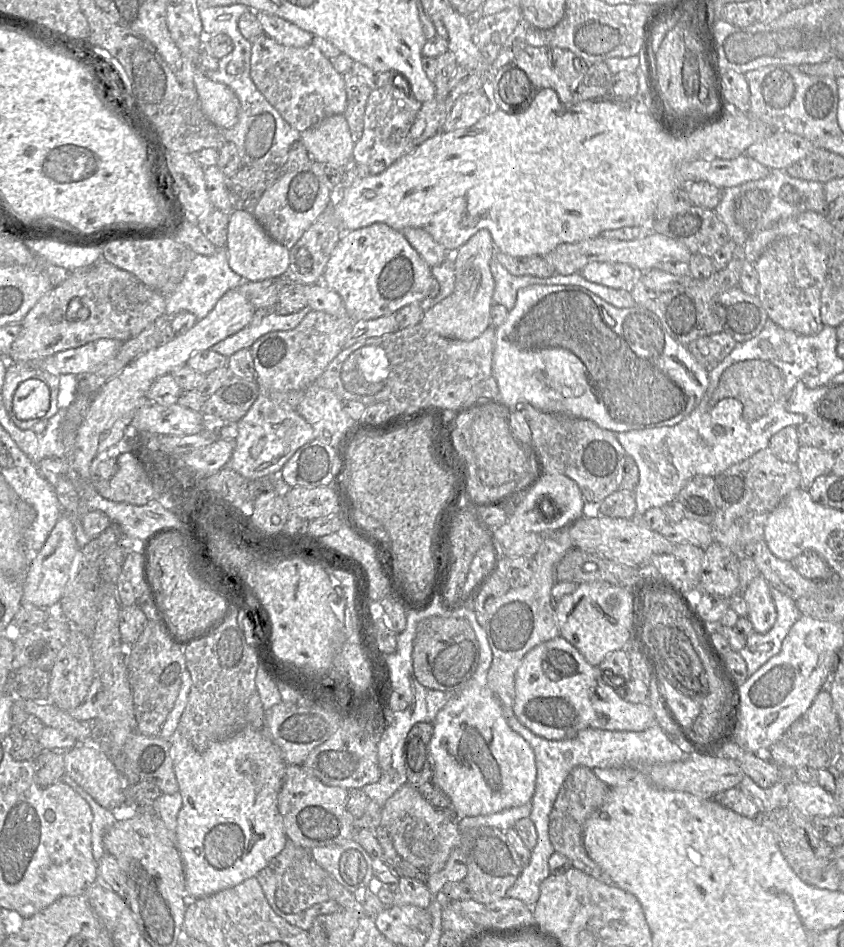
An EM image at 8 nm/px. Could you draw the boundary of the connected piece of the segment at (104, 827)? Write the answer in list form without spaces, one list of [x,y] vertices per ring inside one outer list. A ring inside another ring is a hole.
[[[64,774],[62,781],[71,786],[91,807],[93,819],[91,824],[91,842],[93,857],[98,862],[107,852],[103,844],[105,832],[117,821],[111,810],[106,809],[80,787],[68,774]]]

